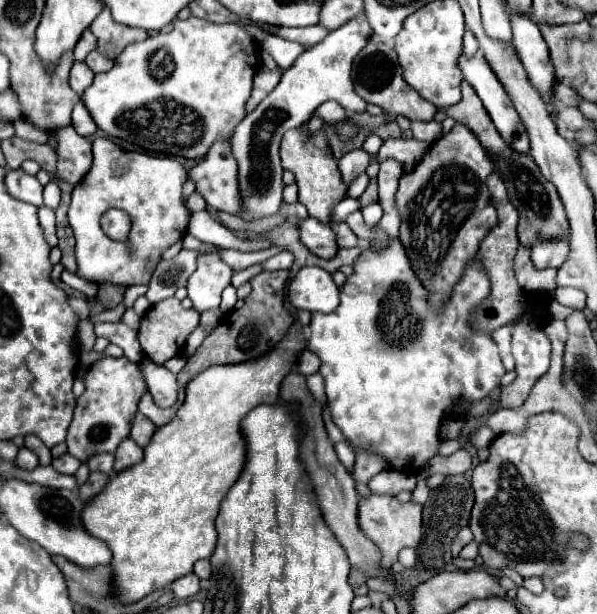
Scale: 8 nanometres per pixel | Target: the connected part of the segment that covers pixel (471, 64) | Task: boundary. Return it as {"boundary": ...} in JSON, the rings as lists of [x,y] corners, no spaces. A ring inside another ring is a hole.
{"boundary":[[[462,55],[462,57],[460,57],[460,69],[462,69],[464,79],[474,87],[474,91],[476,91],[478,97],[482,99],[482,103],[484,103],[488,115],[492,117],[492,121],[494,121],[498,133],[504,137],[504,141],[508,141],[508,145],[510,145],[512,149],[516,149],[518,153],[528,153],[530,141],[528,141],[528,133],[526,133],[526,129],[524,129],[524,123],[520,121],[520,117],[518,117],[518,113],[516,113],[516,109],[514,109],[514,105],[512,105],[508,93],[504,91],[502,83],[500,83],[498,77],[492,73],[492,69],[488,67],[488,63],[486,63],[480,55],[476,55],[476,57],[464,57],[464,55]]]}

